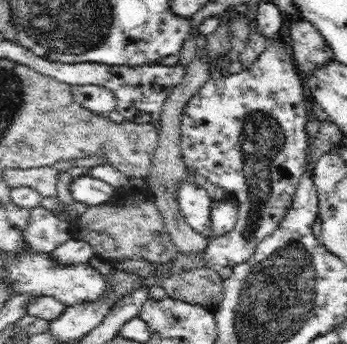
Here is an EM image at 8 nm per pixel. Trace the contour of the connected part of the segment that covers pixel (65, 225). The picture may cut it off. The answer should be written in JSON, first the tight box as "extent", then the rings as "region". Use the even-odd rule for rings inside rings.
{"extent":[23,205,71,253],"region":[[[39,205],[31,209],[29,224],[23,230],[23,246],[33,253],[50,253],[71,239],[70,221]]]}

